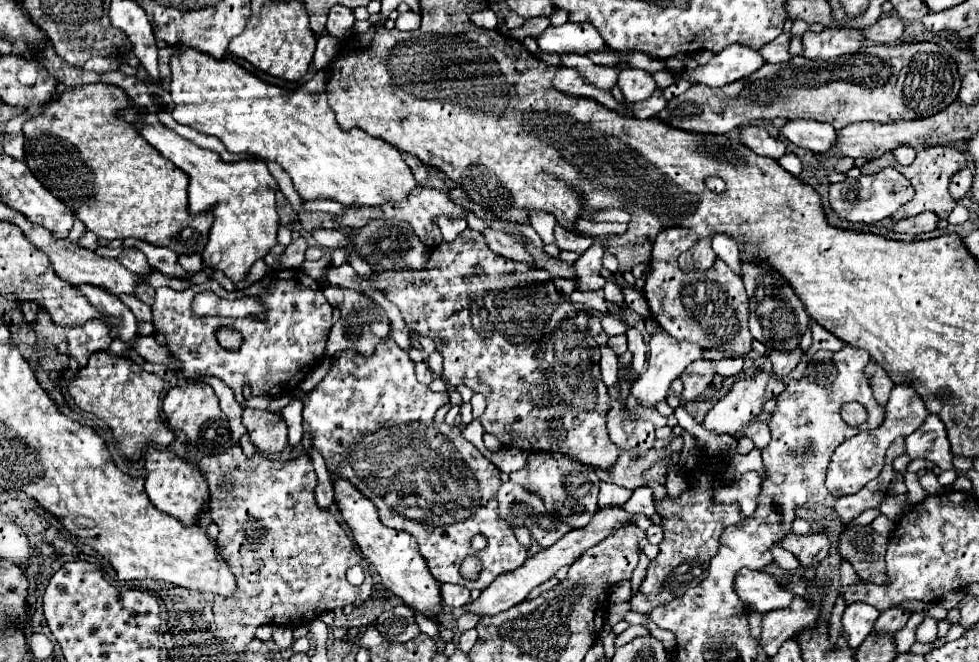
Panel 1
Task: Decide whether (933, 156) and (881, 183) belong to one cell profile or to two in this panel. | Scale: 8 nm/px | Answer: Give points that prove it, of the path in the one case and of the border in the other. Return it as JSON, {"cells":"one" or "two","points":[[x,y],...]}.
{"cells":"two","points":[[862,174],[874,175],[880,173],[883,169],[893,168],[902,173],[913,186],[913,198],[890,217]]}

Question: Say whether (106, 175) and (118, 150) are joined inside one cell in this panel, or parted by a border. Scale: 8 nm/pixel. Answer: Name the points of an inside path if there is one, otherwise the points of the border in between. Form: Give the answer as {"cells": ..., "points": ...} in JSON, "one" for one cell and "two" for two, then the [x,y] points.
{"cells":"one","points":[[118,165]]}

